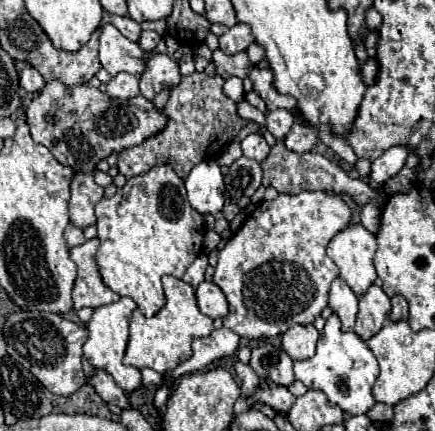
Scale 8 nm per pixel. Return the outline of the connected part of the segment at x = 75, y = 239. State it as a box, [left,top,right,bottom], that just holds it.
[65,225,85,247]

